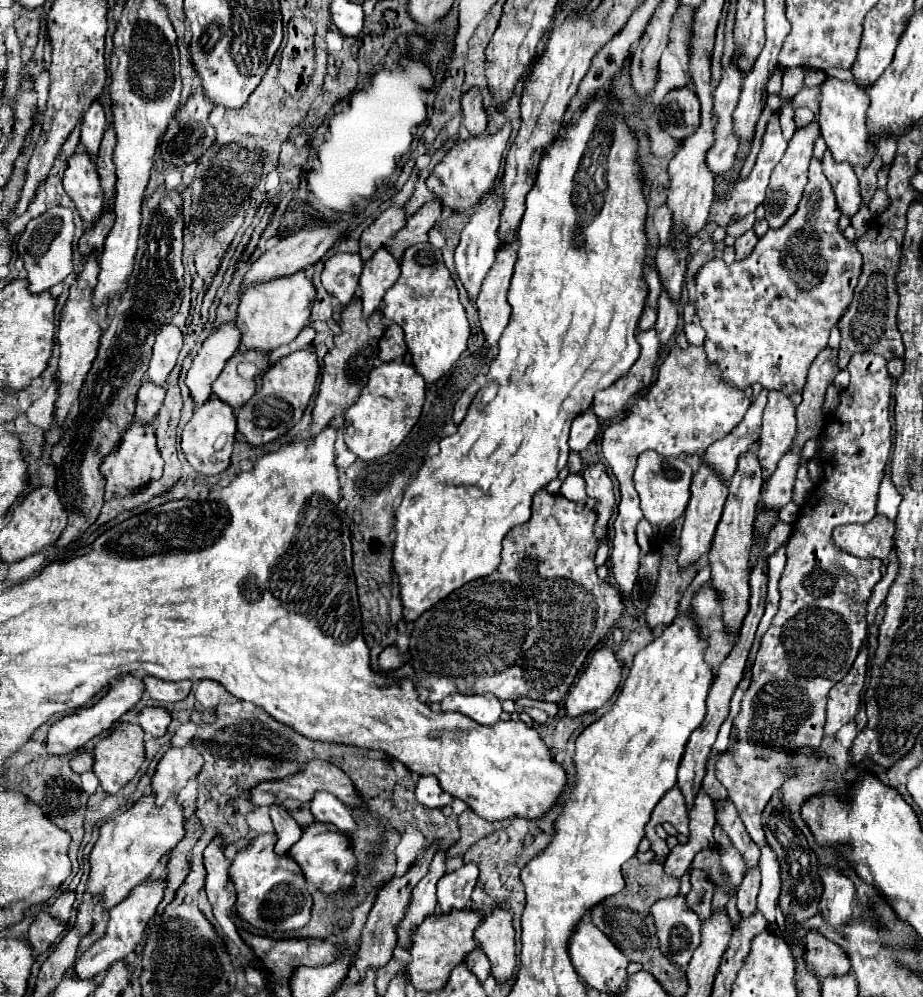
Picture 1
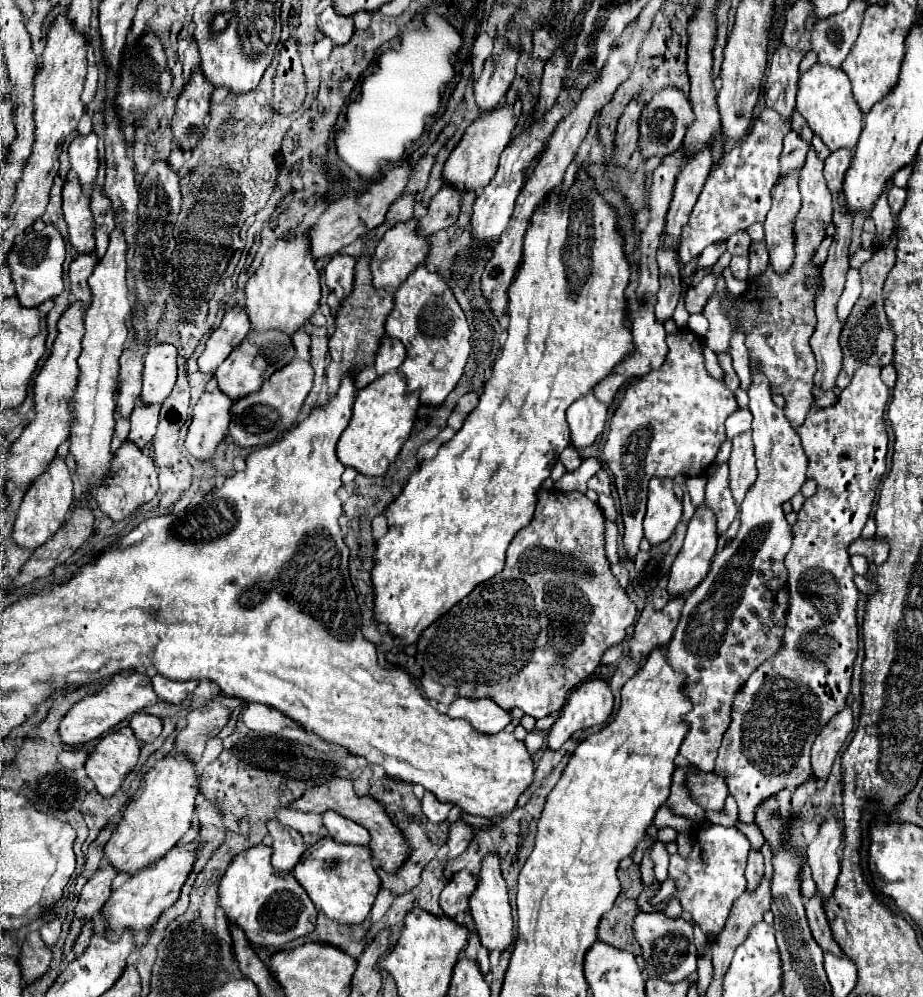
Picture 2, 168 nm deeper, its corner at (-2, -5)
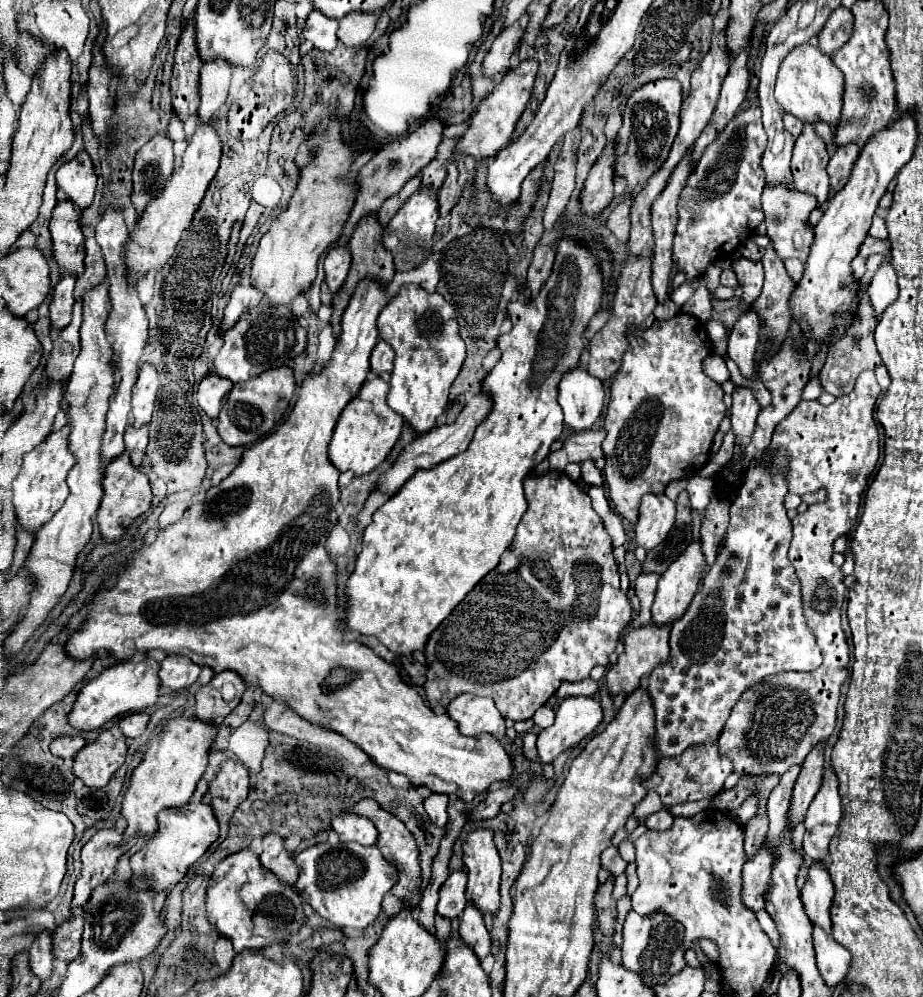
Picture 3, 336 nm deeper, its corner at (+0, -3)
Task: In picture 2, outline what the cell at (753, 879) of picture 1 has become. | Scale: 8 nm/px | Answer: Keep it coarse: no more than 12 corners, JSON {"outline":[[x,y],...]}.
{"outline":[[750,849],[746,877],[748,889],[756,889],[764,877],[764,857]]}

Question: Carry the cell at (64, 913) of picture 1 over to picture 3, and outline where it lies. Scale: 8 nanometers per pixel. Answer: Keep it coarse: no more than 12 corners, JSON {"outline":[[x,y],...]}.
{"outline":[[44,929],[30,947],[30,969],[52,975],[52,931]]}

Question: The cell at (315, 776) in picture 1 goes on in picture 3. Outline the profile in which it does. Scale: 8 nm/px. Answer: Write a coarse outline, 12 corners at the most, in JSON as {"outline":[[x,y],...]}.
{"outline":[[362,799],[344,811],[368,817],[376,847],[398,871],[392,893],[420,903],[420,865],[414,835],[400,819]]}

